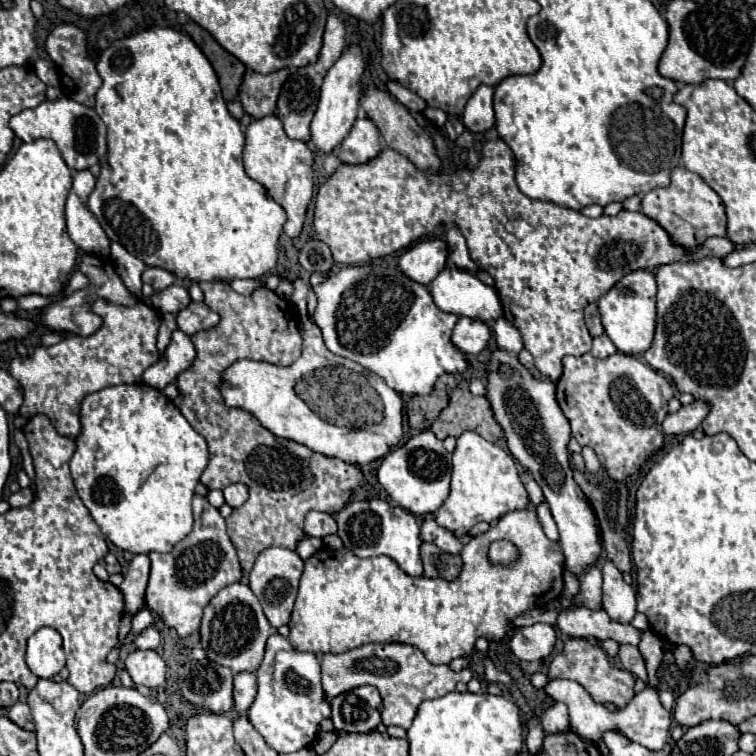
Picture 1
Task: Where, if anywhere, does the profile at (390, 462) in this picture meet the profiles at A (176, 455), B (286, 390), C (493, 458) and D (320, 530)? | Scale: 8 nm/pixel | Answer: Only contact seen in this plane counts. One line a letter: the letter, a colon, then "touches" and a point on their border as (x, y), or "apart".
A: apart
B: touches (394, 448)
C: touches (449, 484)
D: apart

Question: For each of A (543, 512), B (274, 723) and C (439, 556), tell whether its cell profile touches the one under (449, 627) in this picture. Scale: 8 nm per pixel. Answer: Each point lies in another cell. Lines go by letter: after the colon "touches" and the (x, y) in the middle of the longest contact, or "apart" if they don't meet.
A: touches (542, 528)
B: touches (301, 650)
C: touches (443, 578)

